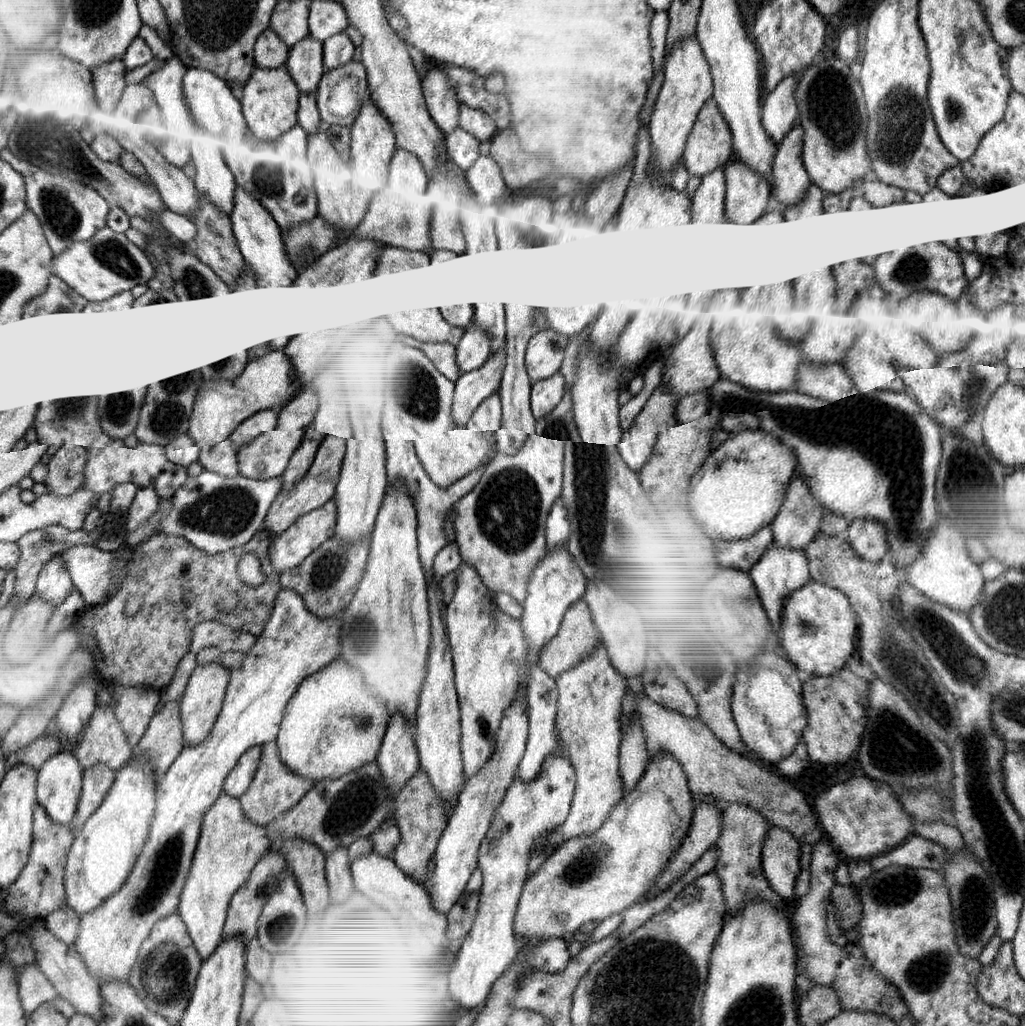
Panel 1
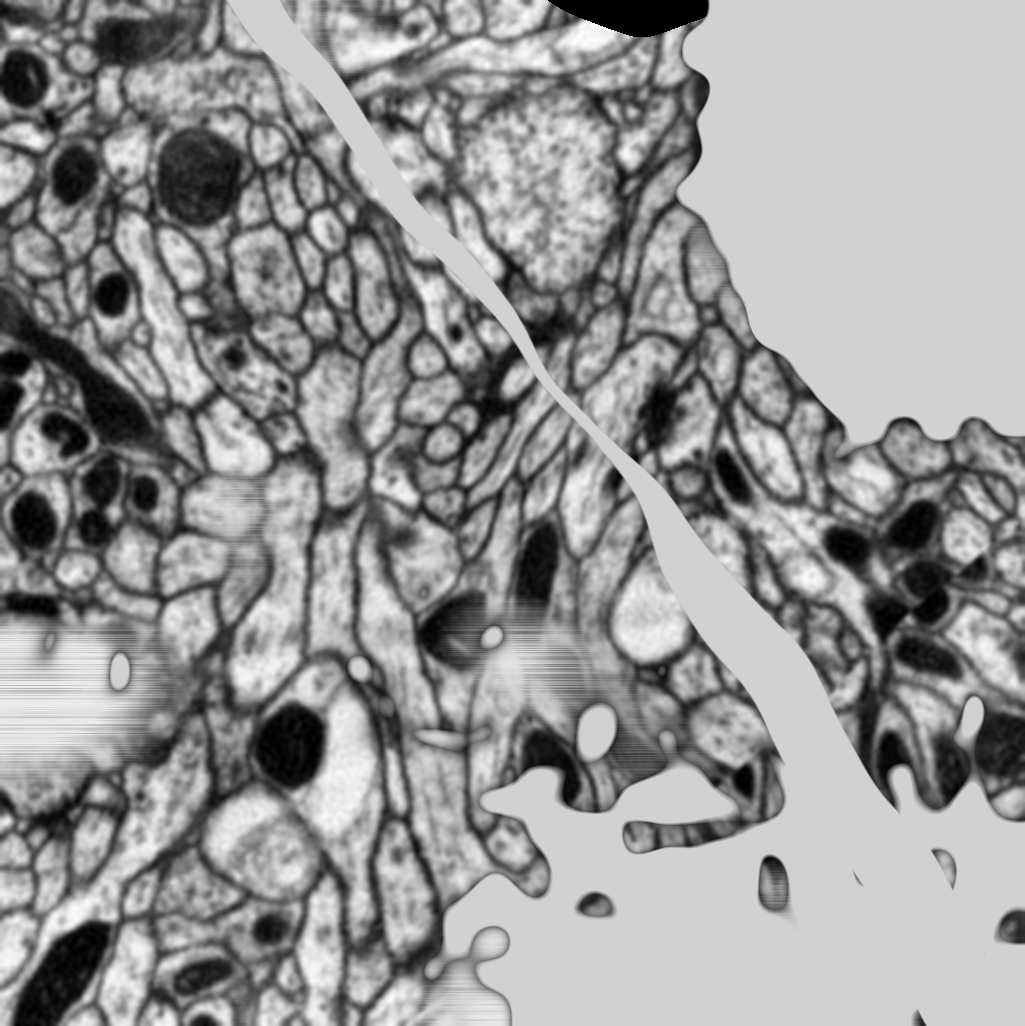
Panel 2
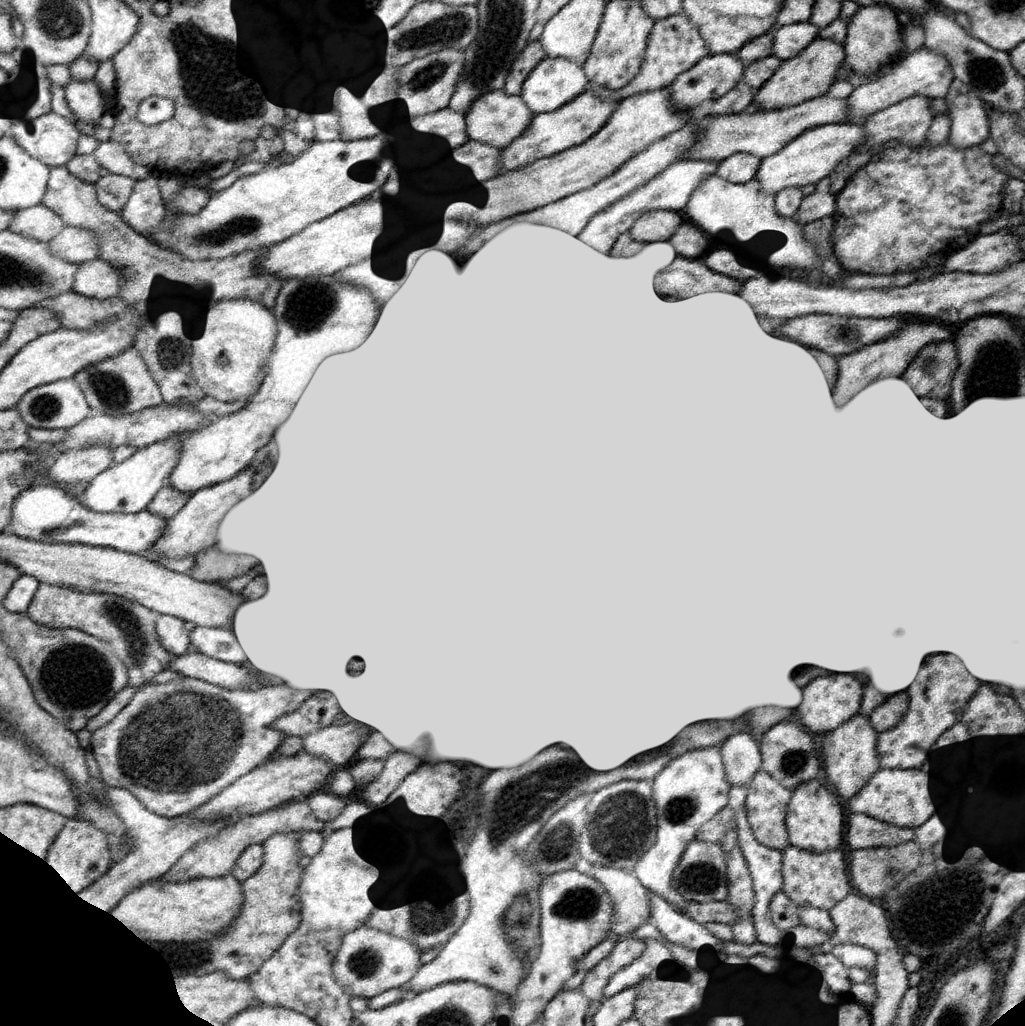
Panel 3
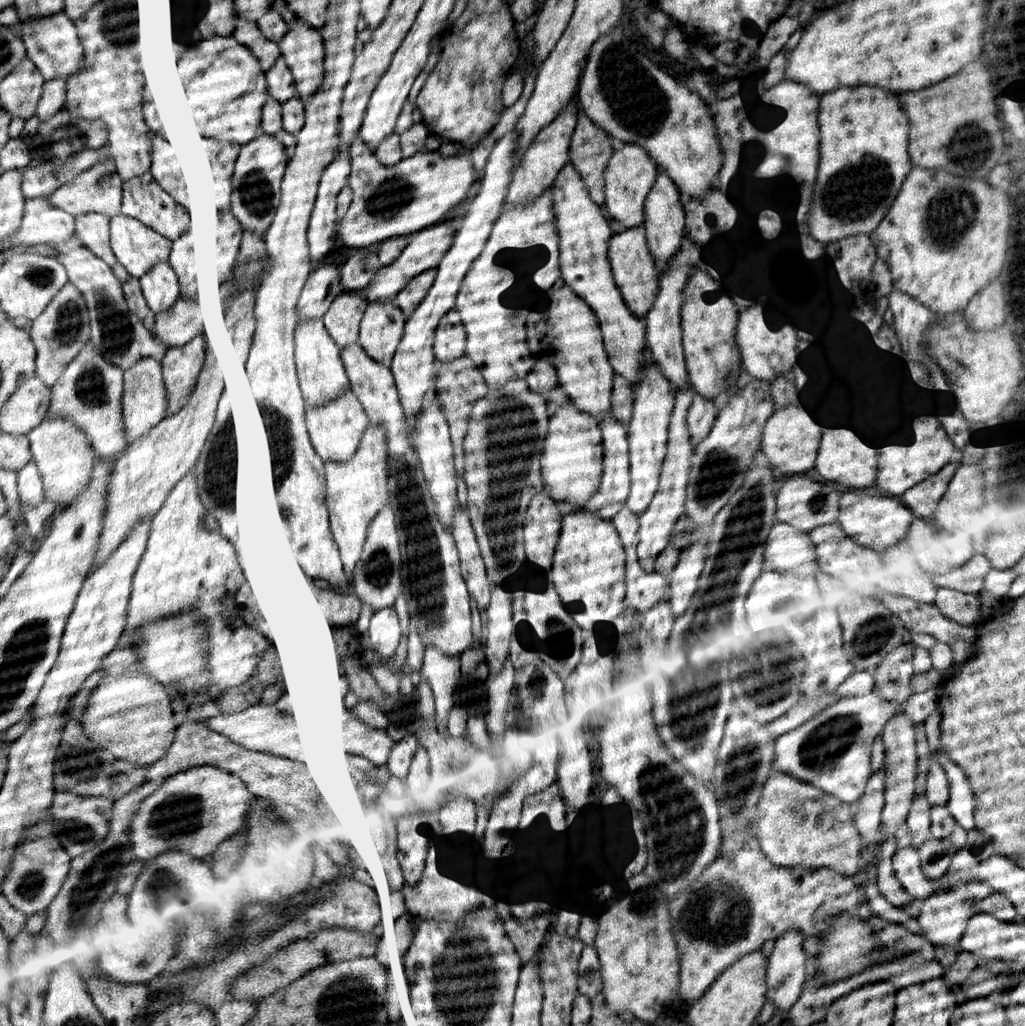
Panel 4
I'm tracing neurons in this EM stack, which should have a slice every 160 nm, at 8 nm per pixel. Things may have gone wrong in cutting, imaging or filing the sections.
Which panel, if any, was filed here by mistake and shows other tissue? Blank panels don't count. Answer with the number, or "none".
none

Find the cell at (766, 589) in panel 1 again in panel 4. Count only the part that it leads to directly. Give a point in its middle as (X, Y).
(613, 495)

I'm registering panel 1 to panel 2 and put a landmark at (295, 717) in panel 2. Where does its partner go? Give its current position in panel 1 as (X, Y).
(365, 602)

